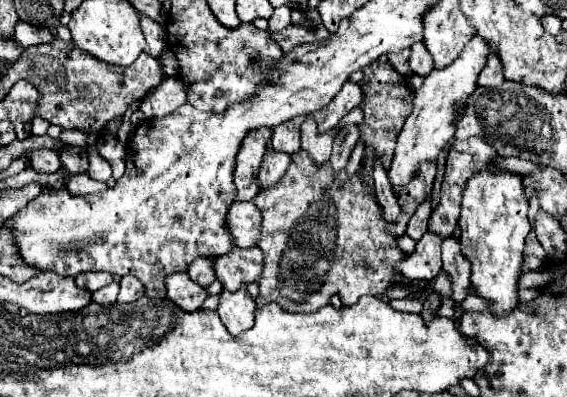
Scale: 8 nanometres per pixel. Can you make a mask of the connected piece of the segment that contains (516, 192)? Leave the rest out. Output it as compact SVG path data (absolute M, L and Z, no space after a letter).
M489 165L487 171L477 173L465 185L459 217L459 241L461 253L471 263L471 287L475 289L475 295L489 301L489 311L495 317L501 317L511 313L519 305L517 289L521 277L523 247L531 225L527 221L529 201L525 199L521 177L507 171L493 173L491 169L493 165Z

